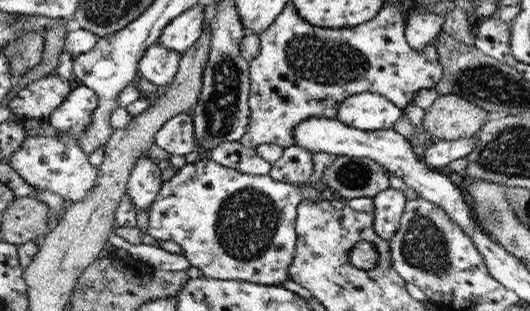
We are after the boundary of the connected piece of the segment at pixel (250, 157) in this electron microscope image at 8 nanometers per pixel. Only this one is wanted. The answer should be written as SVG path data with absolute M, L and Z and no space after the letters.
M236 141L225 142L213 148L211 160L248 175L267 175L272 169L272 164L257 155L255 149Z

